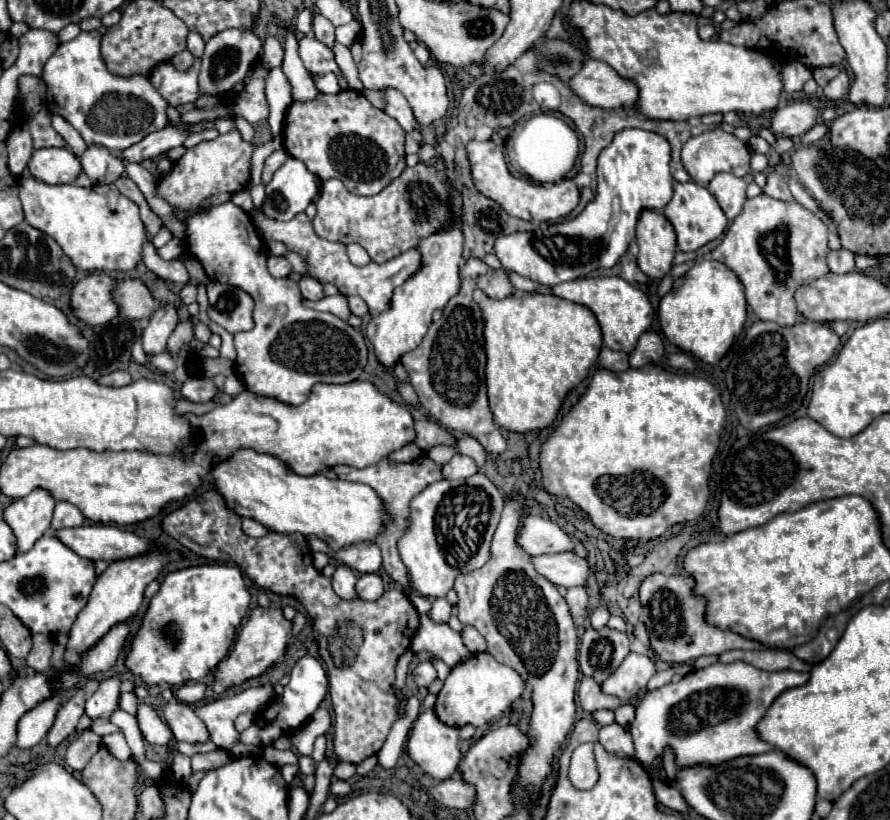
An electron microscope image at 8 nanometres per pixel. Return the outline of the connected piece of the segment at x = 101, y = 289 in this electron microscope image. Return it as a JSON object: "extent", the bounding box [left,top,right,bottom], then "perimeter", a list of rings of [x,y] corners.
{"extent":[71,274,119,326],"perimeter":[[[89,274],[79,280],[71,290],[71,310],[73,314],[95,326],[107,324],[119,314],[119,306],[113,298],[113,290],[117,288],[119,280],[107,274]]]}

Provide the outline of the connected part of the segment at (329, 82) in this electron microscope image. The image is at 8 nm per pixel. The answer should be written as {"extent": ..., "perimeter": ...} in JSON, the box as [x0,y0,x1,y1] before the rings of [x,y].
{"extent":[315,74,341,94],"perimeter":[[[327,74],[323,78],[315,78],[315,84],[317,84],[317,88],[323,94],[337,94],[337,92],[341,92],[341,86],[339,86],[339,80],[337,80],[335,74]]]}

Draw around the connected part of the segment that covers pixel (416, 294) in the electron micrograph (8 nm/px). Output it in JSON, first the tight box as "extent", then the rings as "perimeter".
{"extent":[367,186,463,372],"perimeter":[[[453,186],[453,198],[451,198],[451,208],[455,210],[455,222],[441,234],[429,236],[419,242],[419,250],[423,256],[423,268],[411,276],[405,284],[397,286],[393,290],[391,306],[389,310],[373,316],[367,324],[367,340],[373,346],[373,352],[377,356],[377,362],[383,366],[385,372],[391,372],[399,358],[411,350],[415,350],[429,324],[431,324],[431,314],[437,308],[443,308],[455,292],[459,292],[459,264],[461,264],[461,252],[463,252],[463,232],[461,232],[461,222],[459,222],[459,206],[461,206],[461,192],[459,188]]]}

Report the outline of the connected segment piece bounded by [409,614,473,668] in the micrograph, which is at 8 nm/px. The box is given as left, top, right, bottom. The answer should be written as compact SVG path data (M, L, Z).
M421 614L421 624L417 630L417 636L411 640L413 652L429 650L435 658L441 658L449 668L455 668L457 664L469 660L473 654L463 644L463 638L453 632L447 624L435 624L427 614Z

